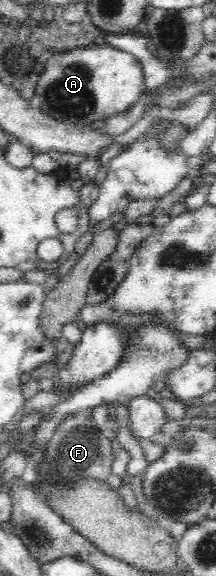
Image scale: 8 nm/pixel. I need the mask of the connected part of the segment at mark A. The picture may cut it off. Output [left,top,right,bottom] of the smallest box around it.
[29,47,145,126]

